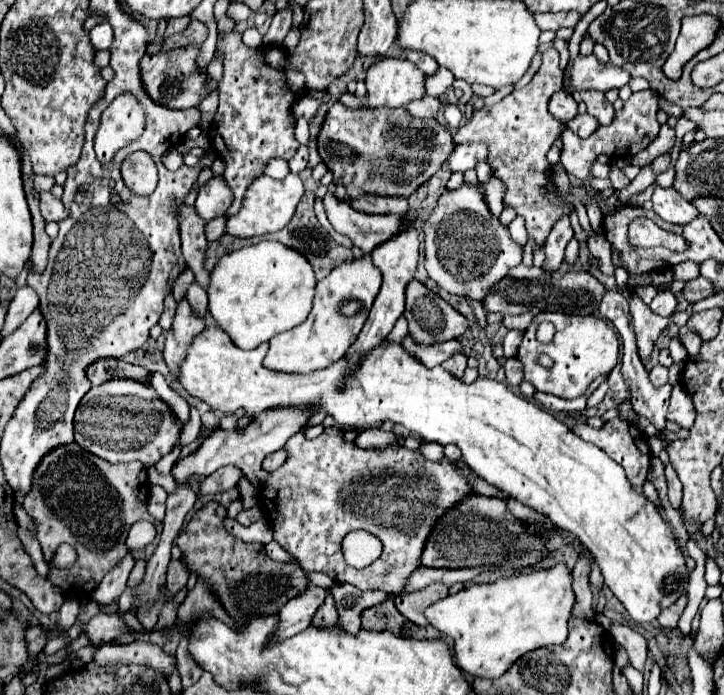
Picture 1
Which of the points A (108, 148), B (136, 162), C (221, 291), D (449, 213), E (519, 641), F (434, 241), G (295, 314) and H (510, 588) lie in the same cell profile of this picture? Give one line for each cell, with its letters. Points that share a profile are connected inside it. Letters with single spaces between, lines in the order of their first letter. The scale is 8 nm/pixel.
A
B
C G
D F
E H

